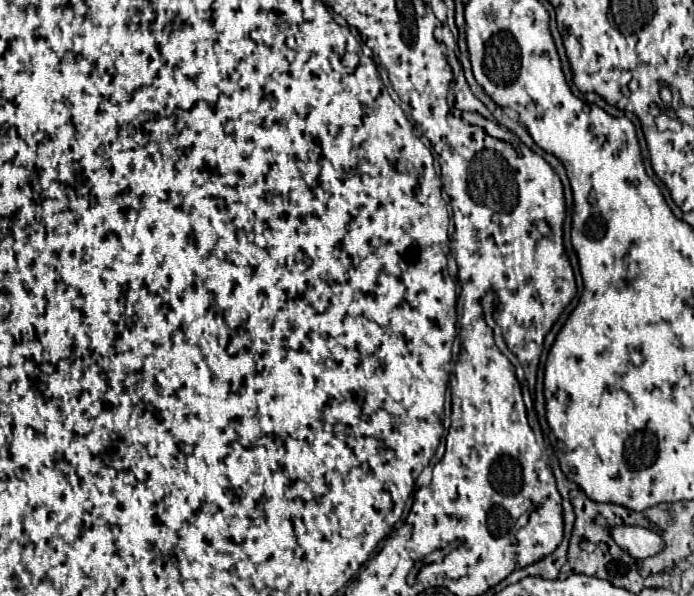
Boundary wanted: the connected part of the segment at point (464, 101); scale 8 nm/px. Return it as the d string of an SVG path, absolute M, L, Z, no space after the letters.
M461 71L455 78L454 107L456 107L456 109L460 109L460 111L478 113L480 105L484 105L484 103L476 99L476 96L472 93L467 84L464 72Z

